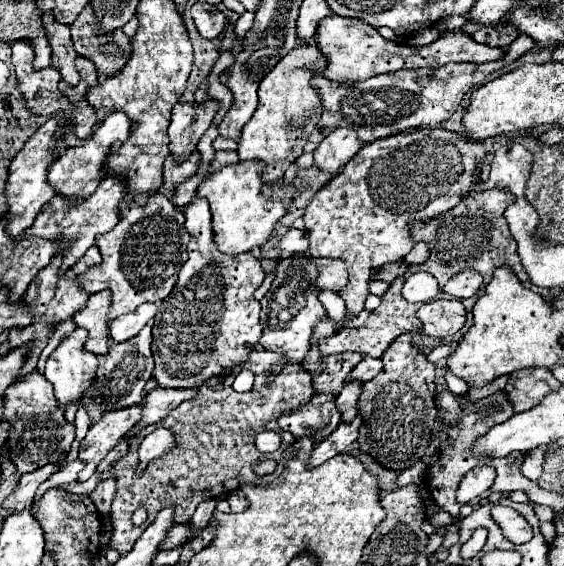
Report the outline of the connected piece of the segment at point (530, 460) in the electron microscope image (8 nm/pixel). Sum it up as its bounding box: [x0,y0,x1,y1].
[520,448,544,480]

